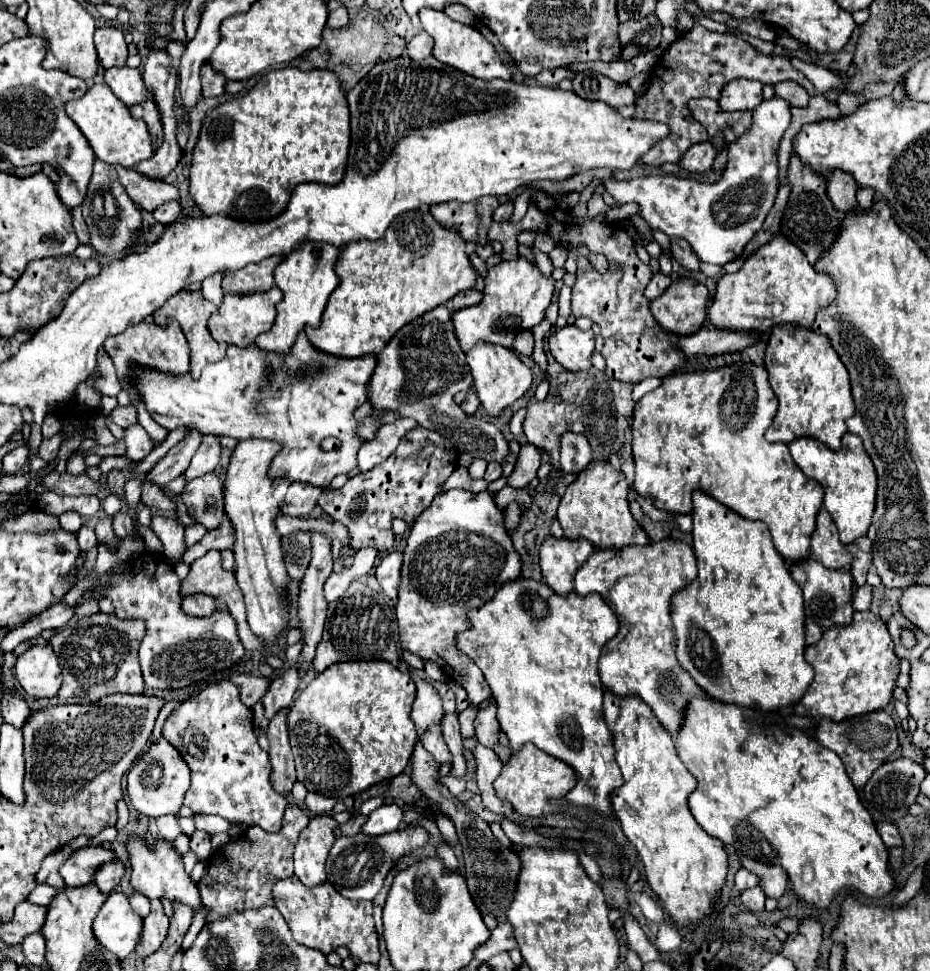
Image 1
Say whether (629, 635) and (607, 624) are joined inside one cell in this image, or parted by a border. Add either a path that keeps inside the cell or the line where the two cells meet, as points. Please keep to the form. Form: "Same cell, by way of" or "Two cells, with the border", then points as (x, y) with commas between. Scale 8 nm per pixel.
Two cells, with the border (602, 598), (604, 598), (606, 604), (618, 617), (621, 628), (618, 635), (612, 638), (612, 641), (608, 642), (607, 646), (604, 646), (602, 653)

